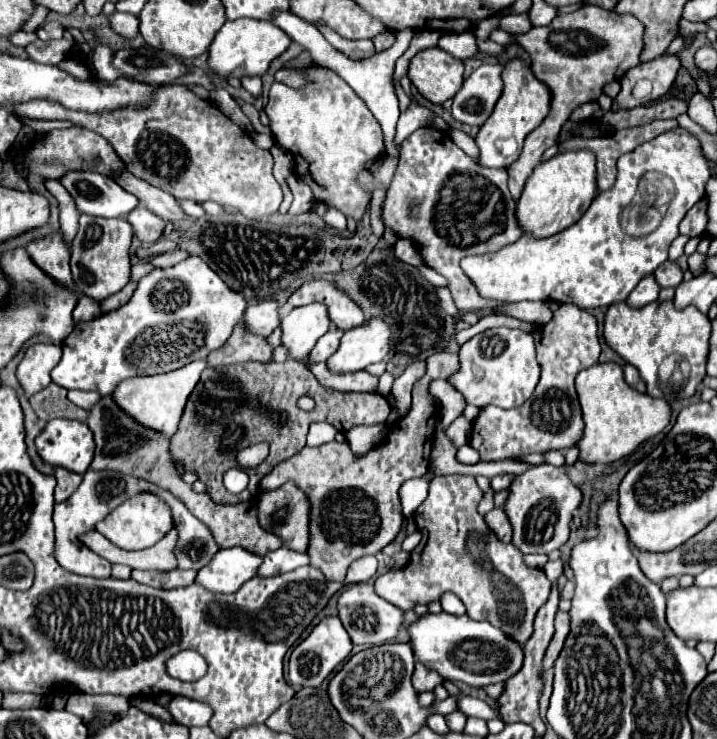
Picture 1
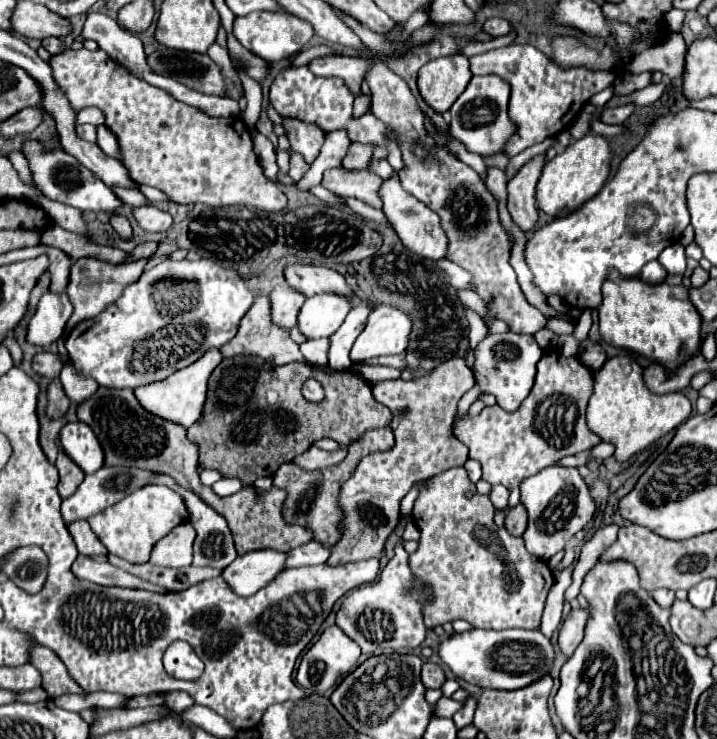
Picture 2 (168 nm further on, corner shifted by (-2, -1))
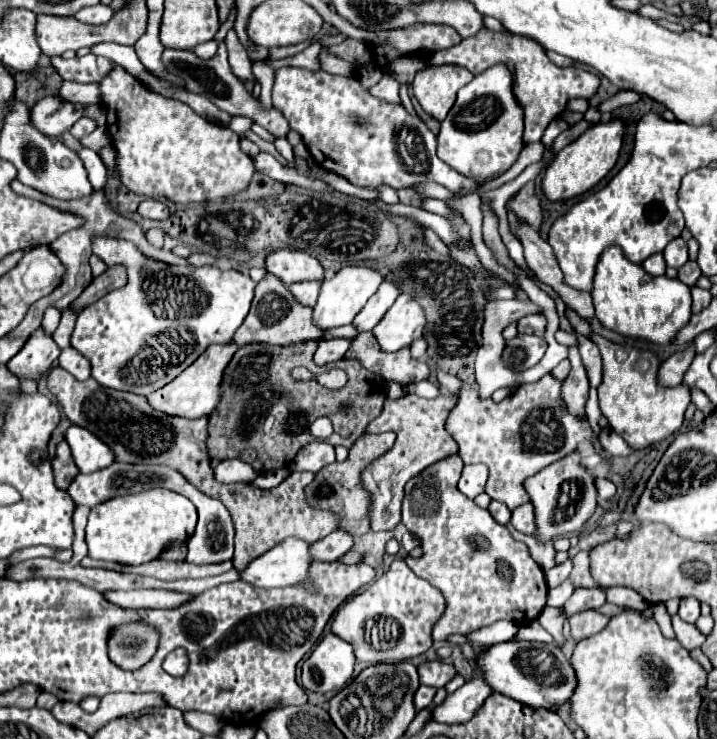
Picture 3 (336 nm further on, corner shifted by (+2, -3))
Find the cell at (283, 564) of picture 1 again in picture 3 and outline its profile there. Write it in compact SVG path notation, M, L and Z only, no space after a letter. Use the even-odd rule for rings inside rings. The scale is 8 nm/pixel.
M332 531L328 537L310 545L310 557L314 561L336 561L340 555L350 551L354 537L346 531Z

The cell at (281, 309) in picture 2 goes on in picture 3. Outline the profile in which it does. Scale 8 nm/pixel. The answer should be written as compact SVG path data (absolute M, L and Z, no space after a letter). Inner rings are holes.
M292 283L288 285L288 291L294 295L294 299L304 307L314 307L320 283Z

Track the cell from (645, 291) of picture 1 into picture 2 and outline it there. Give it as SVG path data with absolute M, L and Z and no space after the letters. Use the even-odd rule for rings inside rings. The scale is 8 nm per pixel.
M650 261L650 265L644 265L640 277L648 283L662 283L666 277L666 269L662 269L662 265L658 261Z

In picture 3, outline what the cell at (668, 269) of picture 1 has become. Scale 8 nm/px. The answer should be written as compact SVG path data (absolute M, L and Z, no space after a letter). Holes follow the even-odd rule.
M674 239L666 251L664 251L664 259L666 259L666 265L668 267L682 267L686 261L688 261L688 247L686 247L686 241L684 239Z

